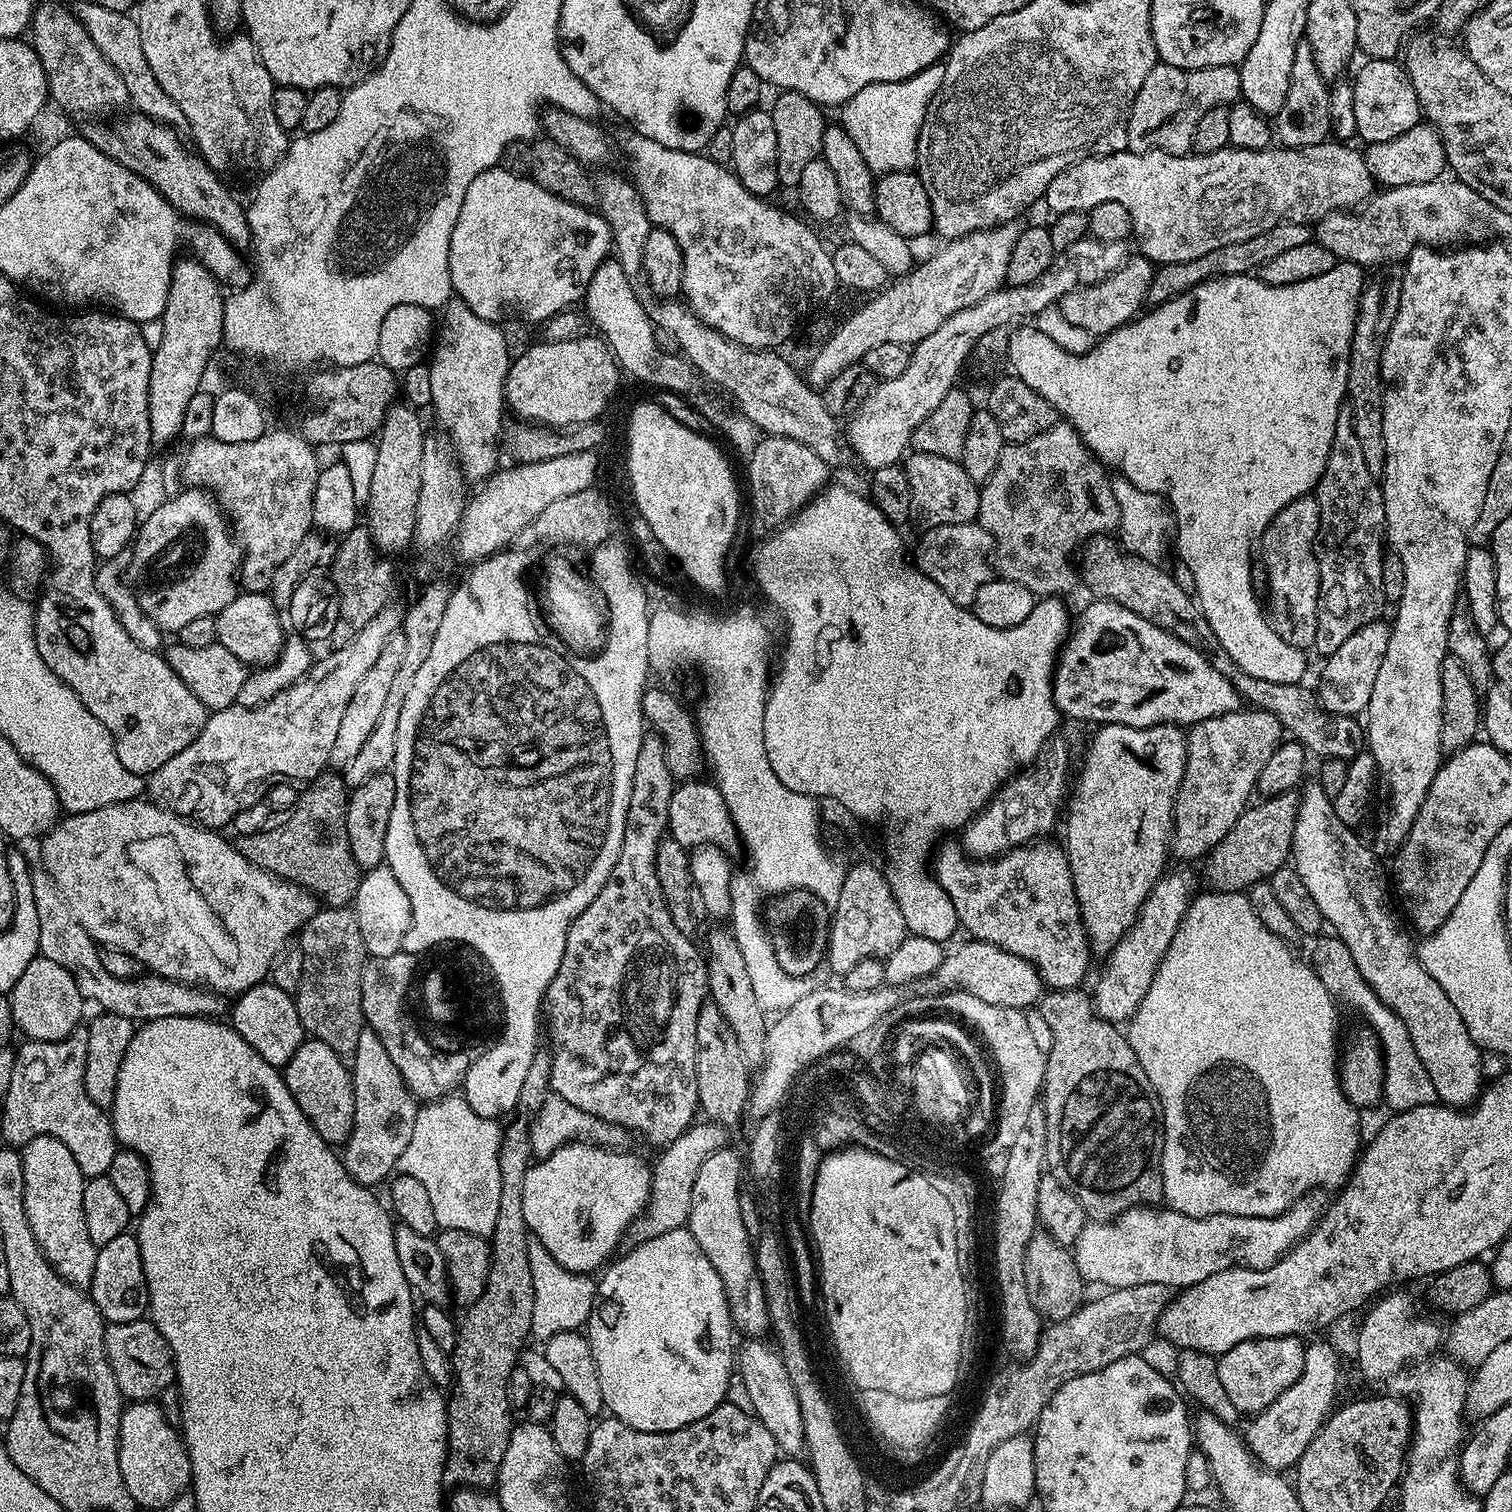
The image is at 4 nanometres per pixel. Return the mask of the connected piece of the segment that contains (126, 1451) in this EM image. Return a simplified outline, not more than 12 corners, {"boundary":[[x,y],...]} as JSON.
{"boundary":[[159,1403],[120,1413],[118,1466],[141,1509],[185,1495],[192,1463]]}

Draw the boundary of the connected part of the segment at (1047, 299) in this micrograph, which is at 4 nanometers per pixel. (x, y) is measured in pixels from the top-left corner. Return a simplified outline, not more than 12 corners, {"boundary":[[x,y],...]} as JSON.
{"boundary":[[1079,240],[1034,283],[999,288],[914,345],[851,413],[868,470],[897,463],[982,334],[1035,318],[1130,259]]}

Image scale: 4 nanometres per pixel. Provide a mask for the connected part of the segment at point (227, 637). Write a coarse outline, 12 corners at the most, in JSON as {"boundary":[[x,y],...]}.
{"boundary":[[268,592],[217,612],[216,643],[244,665],[279,658],[286,624]]}

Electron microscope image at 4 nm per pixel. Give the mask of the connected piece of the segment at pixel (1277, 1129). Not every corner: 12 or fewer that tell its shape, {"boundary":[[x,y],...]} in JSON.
{"boundary":[[1197,895],[1126,1028],[1187,1216],[1356,1167],[1336,1008]]}

